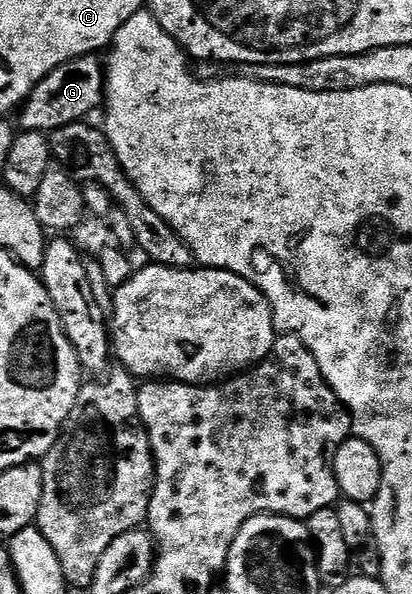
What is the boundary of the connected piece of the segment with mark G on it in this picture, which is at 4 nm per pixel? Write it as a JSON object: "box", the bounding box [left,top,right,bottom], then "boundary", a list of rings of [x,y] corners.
{"box":[19,54,105,136],"boundary":[[[84,54],[82,58],[71,60],[59,68],[55,68],[46,78],[26,96],[19,107],[21,114],[21,130],[39,132],[46,136],[59,128],[67,128],[67,124],[84,122],[93,109],[102,105],[105,97],[105,68],[97,54]]]}

